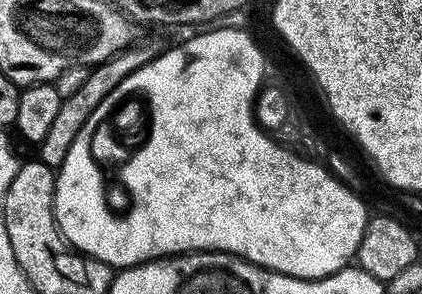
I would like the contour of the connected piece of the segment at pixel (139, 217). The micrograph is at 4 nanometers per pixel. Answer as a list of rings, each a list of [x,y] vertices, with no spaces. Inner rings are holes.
[[[239,33],[192,34],[195,35],[188,42],[183,42],[172,50],[171,47],[164,49],[152,62],[137,68],[133,76],[125,76],[125,80],[121,80],[121,84],[117,84],[117,88],[113,88],[113,92],[109,92],[109,96],[105,96],[101,104],[97,104],[93,116],[85,120],[85,128],[81,128],[77,140],[73,140],[73,148],[69,148],[69,156],[65,156],[65,164],[57,167],[55,223],[59,226],[59,231],[79,253],[104,262],[112,268],[140,266],[142,262],[151,262],[155,258],[170,258],[172,254],[217,250],[220,254],[233,254],[253,263],[254,266],[263,266],[266,270],[276,270],[278,274],[288,274],[294,278],[327,278],[336,274],[358,255],[369,213],[351,194],[339,189],[339,186],[321,170],[288,157],[283,150],[276,149],[267,138],[262,138],[256,133],[248,117],[248,102],[251,102],[251,95],[259,82],[260,56],[247,37]],[[107,177],[115,177],[127,189],[127,194],[106,194],[103,189],[107,186]]]

